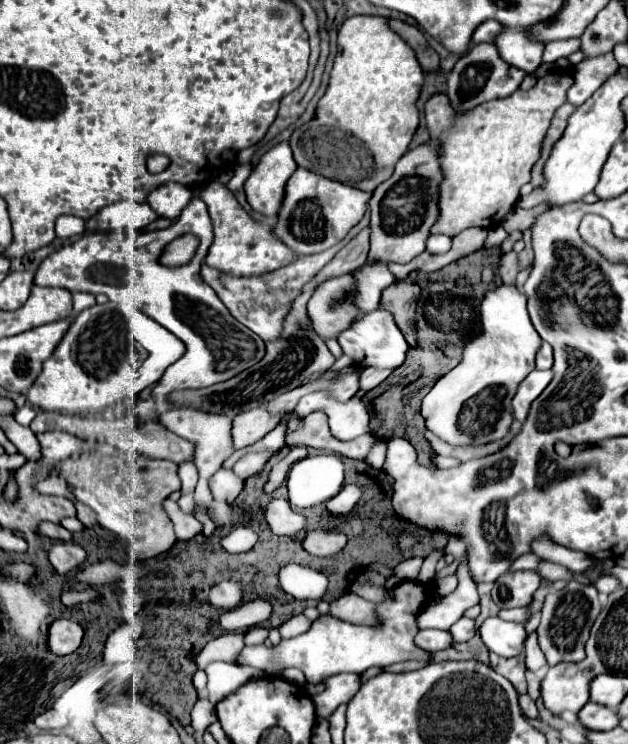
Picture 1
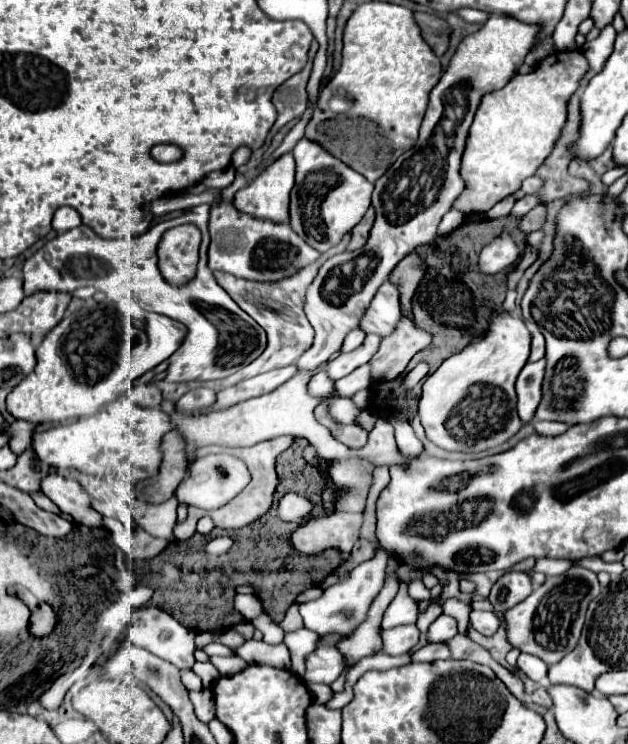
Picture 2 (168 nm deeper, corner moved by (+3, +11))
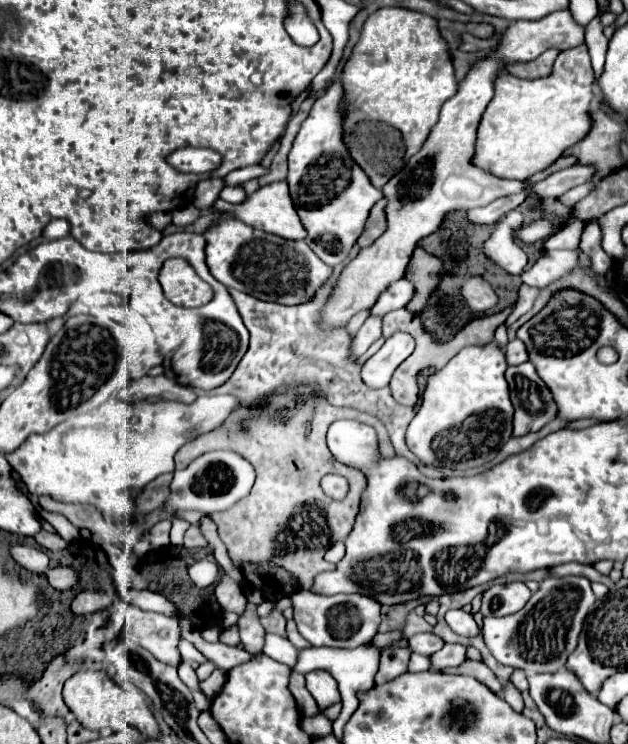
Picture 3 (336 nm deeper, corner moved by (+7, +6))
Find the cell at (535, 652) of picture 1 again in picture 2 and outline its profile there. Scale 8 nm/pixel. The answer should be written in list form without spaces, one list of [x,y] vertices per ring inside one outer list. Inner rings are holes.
[[[520,654],[518,658],[518,668],[534,682],[540,682],[544,684],[546,682],[546,676],[548,676],[548,666],[538,660],[536,656],[530,656],[530,654]]]

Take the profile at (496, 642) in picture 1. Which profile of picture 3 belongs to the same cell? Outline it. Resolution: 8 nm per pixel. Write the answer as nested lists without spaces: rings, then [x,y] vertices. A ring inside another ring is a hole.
[[[462,609],[456,611],[448,611],[446,613],[446,621],[452,627],[452,631],[456,631],[458,635],[466,635],[466,637],[476,637],[482,633],[482,627],[474,621],[474,617],[470,613],[464,613]]]

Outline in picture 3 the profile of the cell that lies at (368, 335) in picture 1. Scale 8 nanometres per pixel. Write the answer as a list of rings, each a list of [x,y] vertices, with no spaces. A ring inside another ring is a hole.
[[[400,279],[396,283],[392,283],[380,297],[378,301],[374,303],[374,307],[370,309],[370,315],[376,315],[376,317],[382,317],[394,309],[400,309],[404,307],[410,297],[414,293],[414,285],[410,285],[410,281],[406,279]]]

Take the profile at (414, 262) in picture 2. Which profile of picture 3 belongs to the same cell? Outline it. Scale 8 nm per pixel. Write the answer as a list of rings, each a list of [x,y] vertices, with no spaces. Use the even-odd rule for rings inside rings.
[[[416,247],[408,269],[406,269],[406,279],[414,283],[414,297],[410,299],[410,303],[406,305],[408,311],[412,313],[420,313],[430,297],[430,293],[434,291],[434,287],[438,287],[440,283],[440,269],[442,269],[442,261],[438,257],[428,255],[424,249]]]

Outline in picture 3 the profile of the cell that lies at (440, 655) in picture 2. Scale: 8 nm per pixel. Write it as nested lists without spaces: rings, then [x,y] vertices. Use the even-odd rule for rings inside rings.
[[[444,645],[440,651],[436,651],[434,655],[428,657],[430,659],[430,667],[436,671],[442,671],[444,667],[456,667],[466,659],[466,647],[464,645]]]

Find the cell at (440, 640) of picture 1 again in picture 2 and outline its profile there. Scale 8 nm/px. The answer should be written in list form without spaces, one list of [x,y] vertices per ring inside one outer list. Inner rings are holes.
[[[414,624],[398,626],[398,628],[392,628],[392,630],[384,630],[382,632],[384,652],[390,654],[390,656],[406,654],[418,644],[418,640],[420,640],[418,636],[420,636],[420,632],[418,632],[418,628]]]

